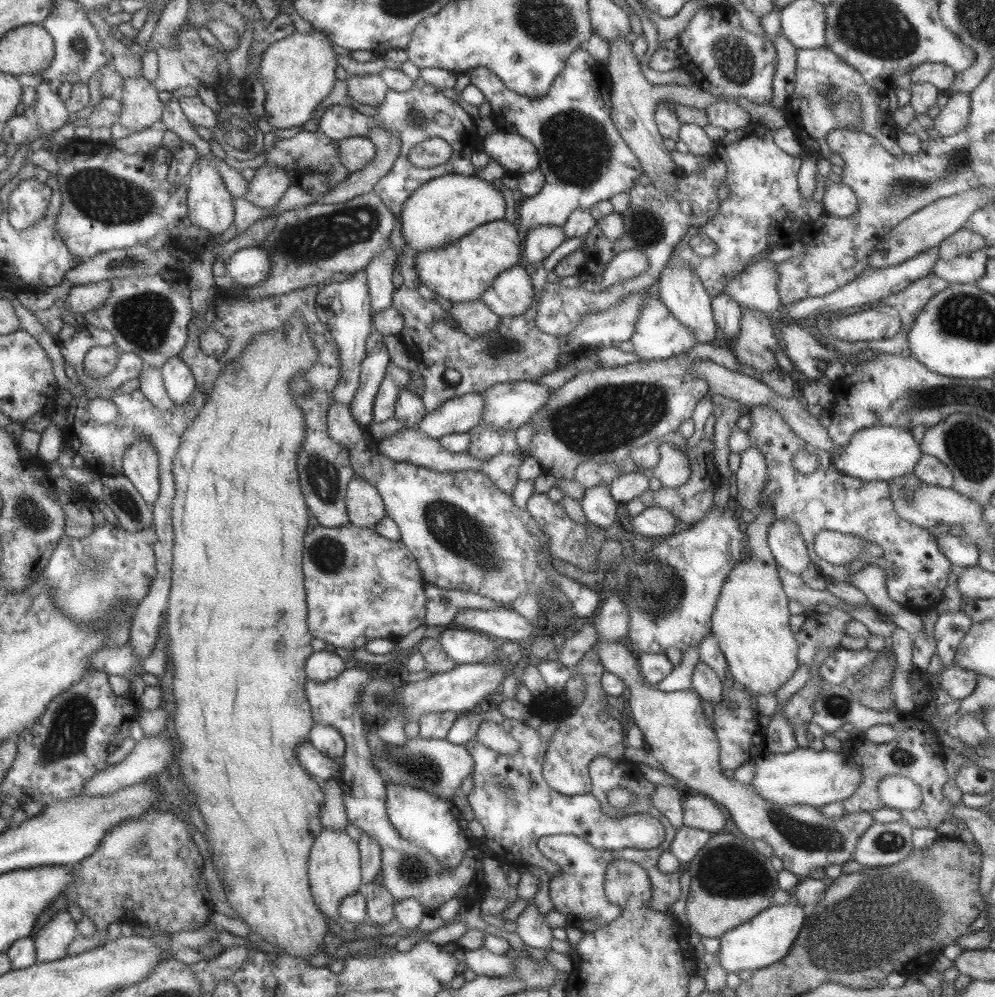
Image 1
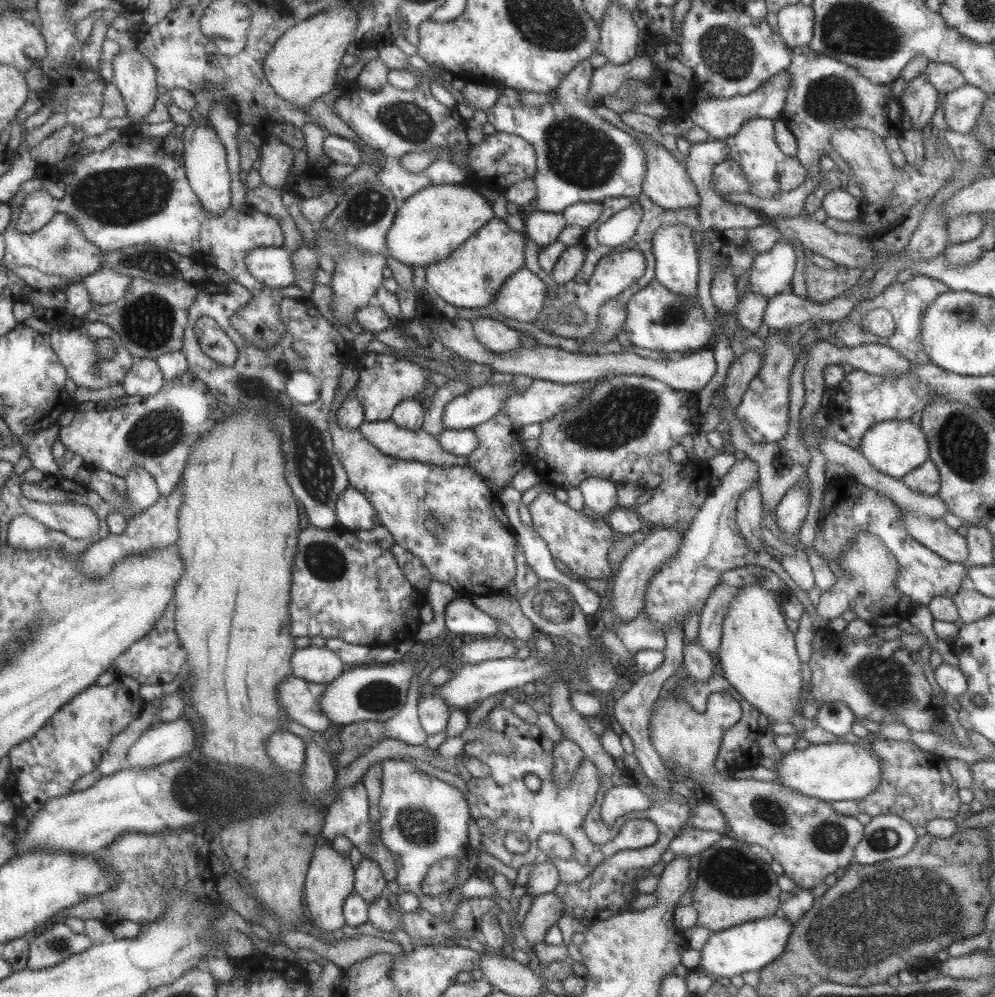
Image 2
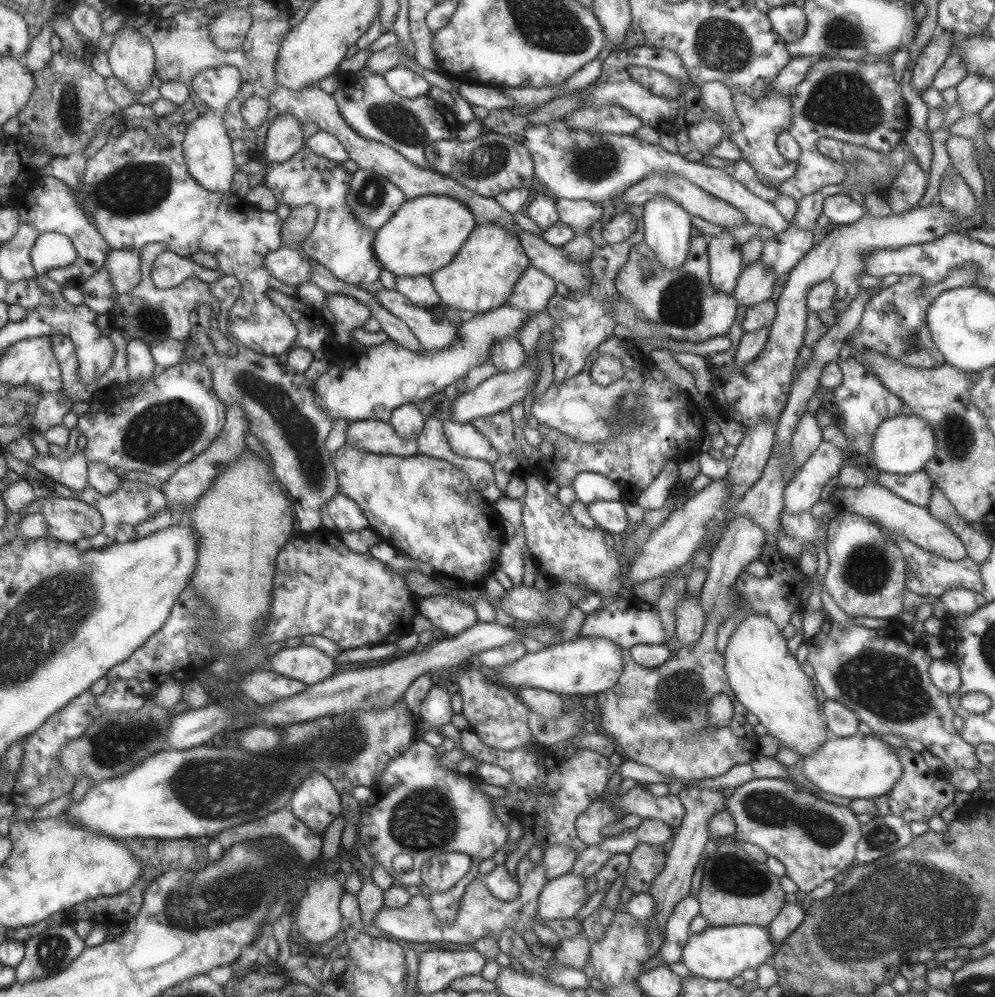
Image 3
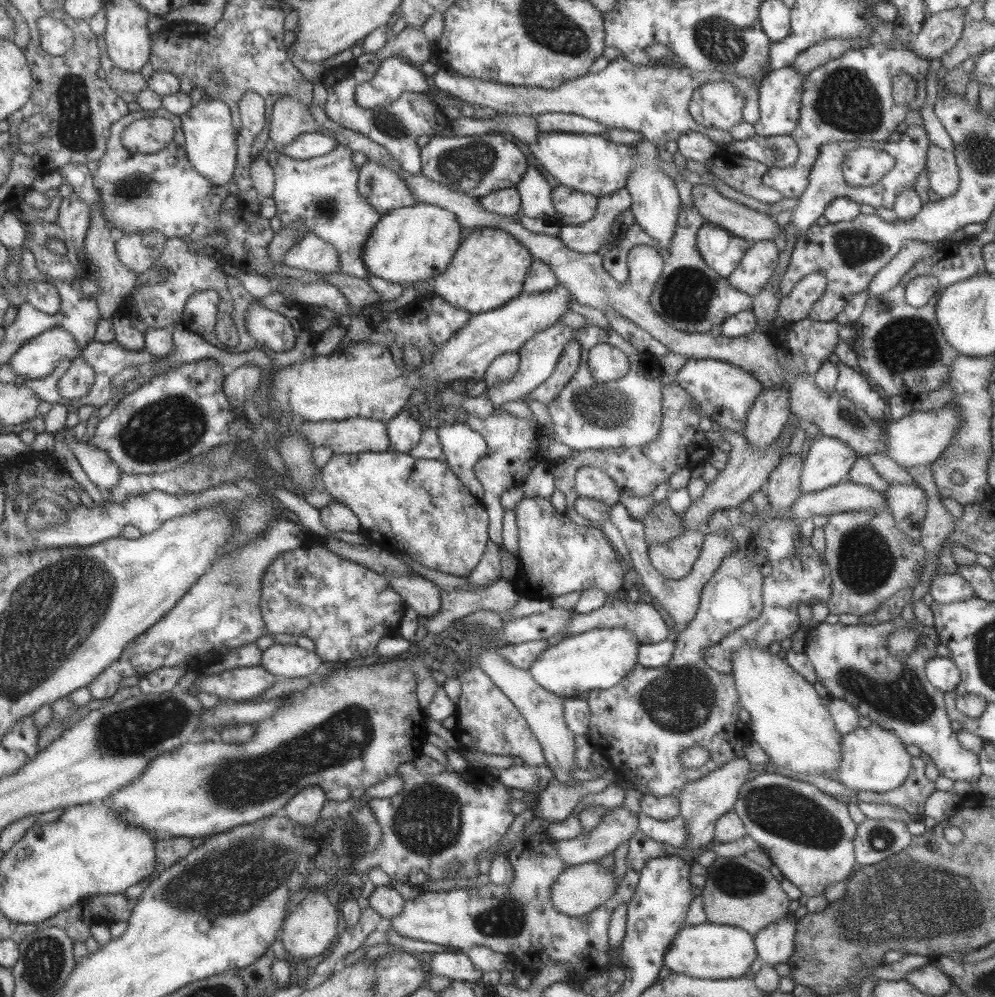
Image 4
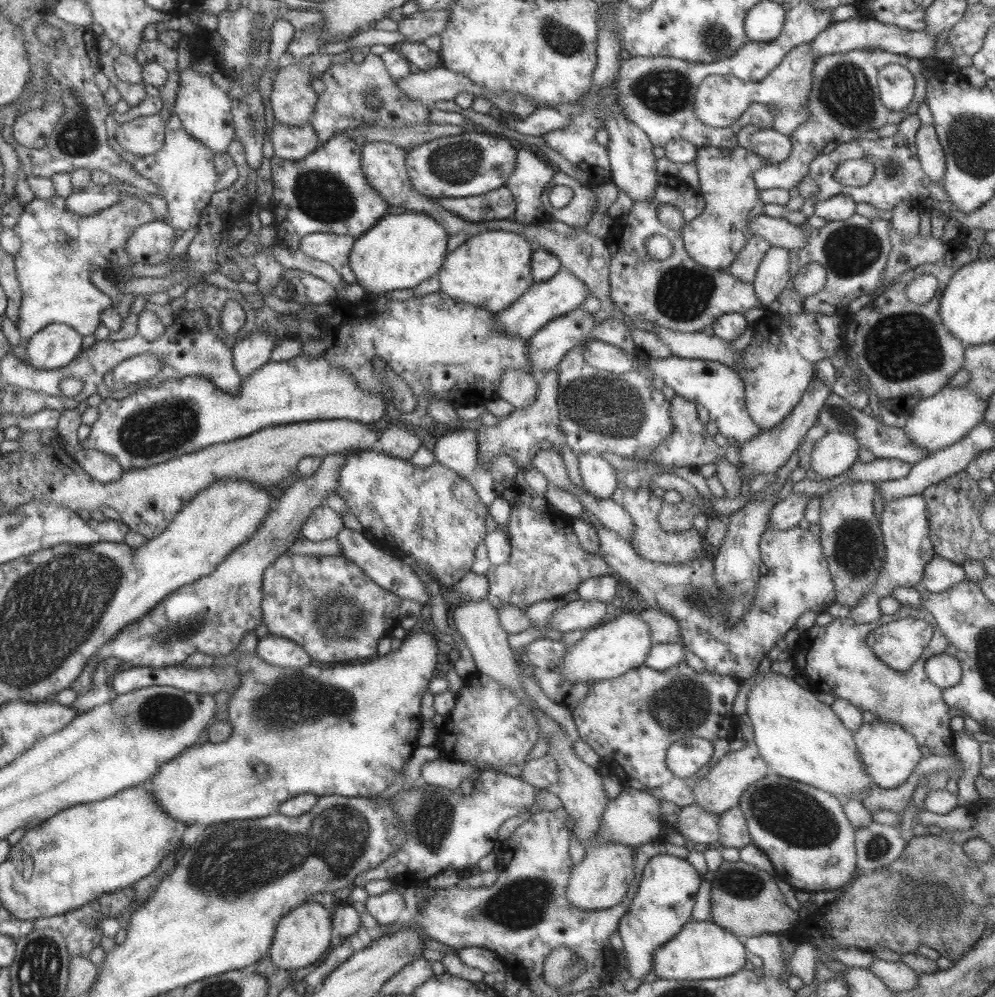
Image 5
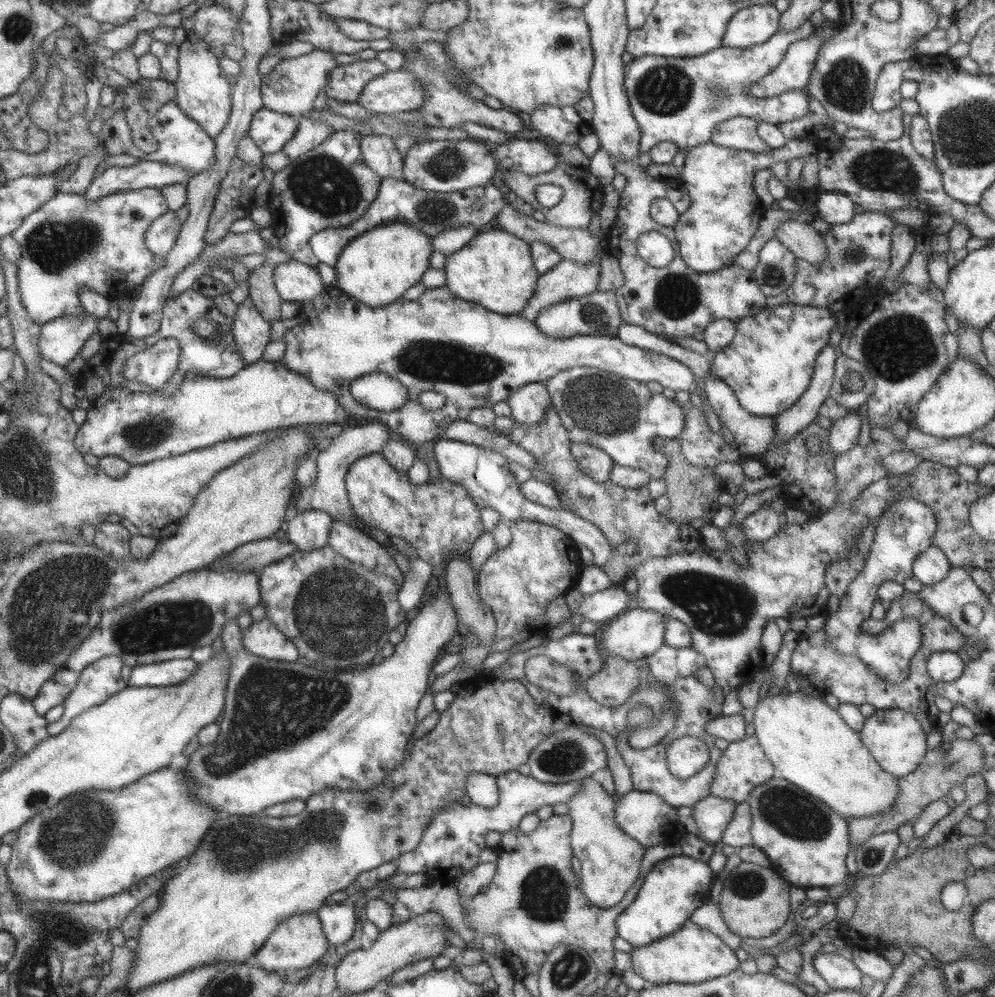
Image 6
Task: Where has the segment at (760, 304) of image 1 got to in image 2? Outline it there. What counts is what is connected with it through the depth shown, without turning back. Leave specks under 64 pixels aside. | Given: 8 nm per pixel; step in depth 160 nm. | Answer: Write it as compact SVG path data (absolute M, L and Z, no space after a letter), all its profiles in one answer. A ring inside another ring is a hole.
M781 238L765 252L756 253L750 266L749 289L767 299L789 289L795 270L795 248Z

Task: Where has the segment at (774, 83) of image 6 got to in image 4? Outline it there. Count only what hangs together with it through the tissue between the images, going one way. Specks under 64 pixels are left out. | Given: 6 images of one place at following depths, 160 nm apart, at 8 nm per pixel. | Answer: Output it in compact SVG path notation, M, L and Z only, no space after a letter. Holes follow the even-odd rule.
M791 65L768 71L758 88L759 121L753 125L757 136L790 135L798 124L804 76ZM705 82L688 103L691 118L700 126L729 132L742 120L743 96L731 82Z

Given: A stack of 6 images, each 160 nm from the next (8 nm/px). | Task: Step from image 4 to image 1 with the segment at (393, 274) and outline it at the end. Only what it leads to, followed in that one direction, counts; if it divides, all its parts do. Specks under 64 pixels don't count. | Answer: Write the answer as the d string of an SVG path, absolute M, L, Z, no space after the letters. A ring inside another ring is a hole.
M445 174L424 182L403 202L399 212L401 236L416 253L428 248L441 248L455 242L483 224L503 220L505 203L493 184L475 174Z

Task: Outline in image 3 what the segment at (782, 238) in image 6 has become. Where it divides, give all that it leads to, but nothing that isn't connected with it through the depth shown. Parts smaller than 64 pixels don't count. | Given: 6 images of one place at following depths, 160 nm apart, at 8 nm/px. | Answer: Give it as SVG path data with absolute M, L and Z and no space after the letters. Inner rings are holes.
M658 174L648 176L637 182L637 184L631 185L628 189L625 189L617 197L613 197L612 202L624 202L625 204L639 206L646 203L653 195L665 195L690 215L699 217L723 229L735 228L745 224L745 218L740 210L737 210L737 208L731 206L724 200L715 198L715 196L705 192L702 188L695 186L695 184L691 184L686 178L677 176L676 174L672 174L667 178L663 178Z

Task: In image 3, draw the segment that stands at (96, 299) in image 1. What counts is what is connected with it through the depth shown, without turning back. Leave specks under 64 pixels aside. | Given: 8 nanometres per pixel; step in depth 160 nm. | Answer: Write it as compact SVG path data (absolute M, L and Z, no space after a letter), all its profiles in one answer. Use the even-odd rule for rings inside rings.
M111 249L105 266L116 294L129 292L141 280L140 252L137 249Z

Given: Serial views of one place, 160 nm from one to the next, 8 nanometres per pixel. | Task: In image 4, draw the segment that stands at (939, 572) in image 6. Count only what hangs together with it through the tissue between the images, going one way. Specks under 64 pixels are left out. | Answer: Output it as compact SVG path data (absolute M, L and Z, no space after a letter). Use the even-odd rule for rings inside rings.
M957 573L935 576L930 582L928 593L939 604L951 604L975 596L969 584Z

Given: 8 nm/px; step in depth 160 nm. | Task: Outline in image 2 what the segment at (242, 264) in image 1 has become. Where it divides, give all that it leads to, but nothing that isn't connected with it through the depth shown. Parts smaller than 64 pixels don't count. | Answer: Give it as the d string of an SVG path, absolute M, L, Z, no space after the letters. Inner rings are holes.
M283 246L254 248L246 256L246 267L261 284L274 289L293 286L296 280L291 252Z

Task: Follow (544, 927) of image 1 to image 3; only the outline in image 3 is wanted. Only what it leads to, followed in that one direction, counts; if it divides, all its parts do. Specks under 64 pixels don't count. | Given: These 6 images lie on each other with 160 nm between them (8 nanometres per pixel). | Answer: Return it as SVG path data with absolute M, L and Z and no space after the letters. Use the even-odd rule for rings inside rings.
M571 872L549 879L538 896L537 914L543 920L573 918L587 902L585 879Z

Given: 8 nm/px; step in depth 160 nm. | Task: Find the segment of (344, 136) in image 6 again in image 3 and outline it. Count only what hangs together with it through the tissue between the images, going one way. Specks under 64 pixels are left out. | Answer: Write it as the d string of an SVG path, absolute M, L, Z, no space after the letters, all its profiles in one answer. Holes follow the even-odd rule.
M302 147L294 156L285 162L268 162L266 164L266 173L264 176L264 185L271 190L278 204L287 204L289 210L293 210L304 204L312 204L317 211L317 220L315 220L314 228L305 240L302 240L300 248L302 252L312 258L319 264L322 264L331 274L339 280L350 285L357 285L359 282L375 282L379 273L383 270L379 261L375 258L372 242L374 232L369 228L365 228L357 218L353 211L347 206L346 196L349 190L352 172L345 170L343 163L337 164L326 160L321 156L316 156L306 147Z

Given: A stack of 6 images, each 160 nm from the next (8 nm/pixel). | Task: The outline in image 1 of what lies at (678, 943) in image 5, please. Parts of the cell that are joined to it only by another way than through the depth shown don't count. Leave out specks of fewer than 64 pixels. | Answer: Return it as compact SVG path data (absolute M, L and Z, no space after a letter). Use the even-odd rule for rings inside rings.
M793 898L789 899L789 903L782 905L772 903L751 920L724 932L718 938L719 950L714 955L717 956L721 968L727 973L737 974L739 970L754 971L773 965L787 954L806 915L804 909Z

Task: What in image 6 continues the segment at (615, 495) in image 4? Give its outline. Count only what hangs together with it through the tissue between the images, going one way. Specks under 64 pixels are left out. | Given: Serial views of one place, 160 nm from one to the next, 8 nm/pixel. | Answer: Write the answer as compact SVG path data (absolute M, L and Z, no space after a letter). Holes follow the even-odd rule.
M570 441L569 450L580 469L591 480L602 483L608 479L609 471L614 465L608 454L605 454L597 447L592 447L589 443L576 443L573 441Z

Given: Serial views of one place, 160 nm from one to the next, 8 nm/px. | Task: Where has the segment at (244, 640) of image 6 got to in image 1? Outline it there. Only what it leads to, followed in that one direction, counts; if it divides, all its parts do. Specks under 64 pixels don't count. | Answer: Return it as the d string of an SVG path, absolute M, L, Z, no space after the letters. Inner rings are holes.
M321 651L313 652L304 662L304 673L307 679L316 683L335 678L342 670L348 666L340 656L334 652Z

